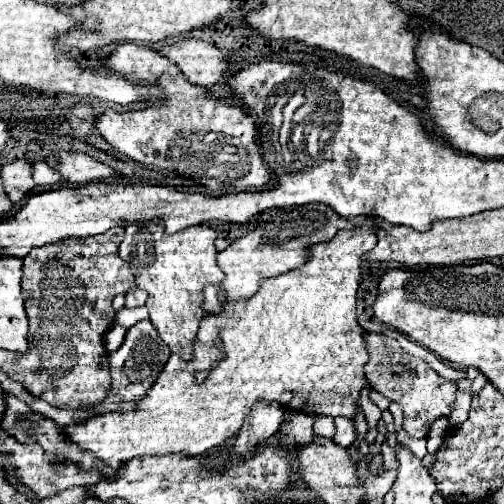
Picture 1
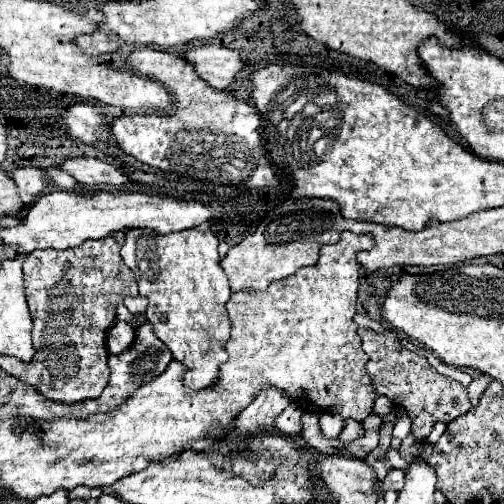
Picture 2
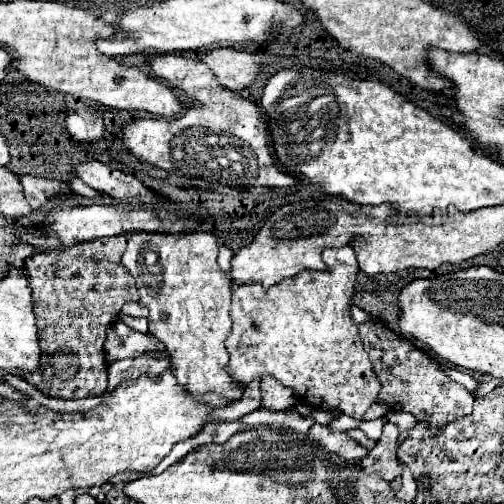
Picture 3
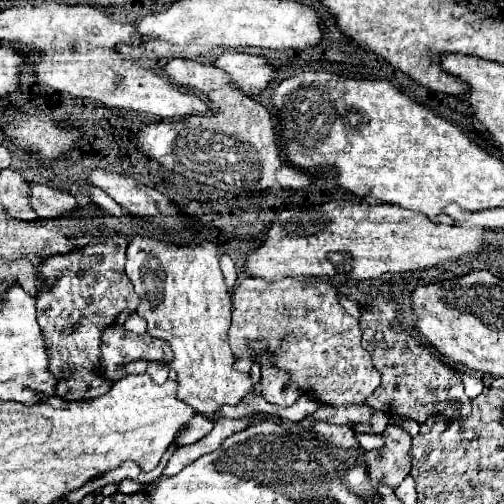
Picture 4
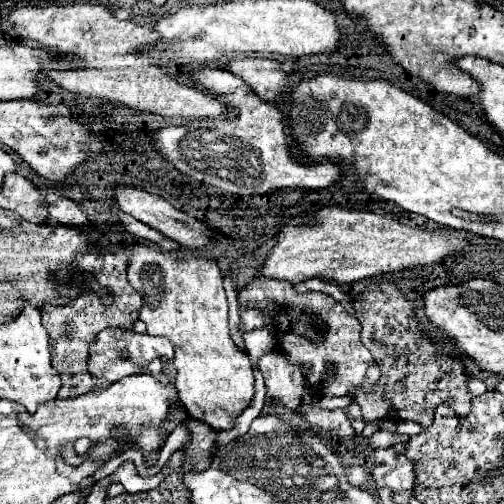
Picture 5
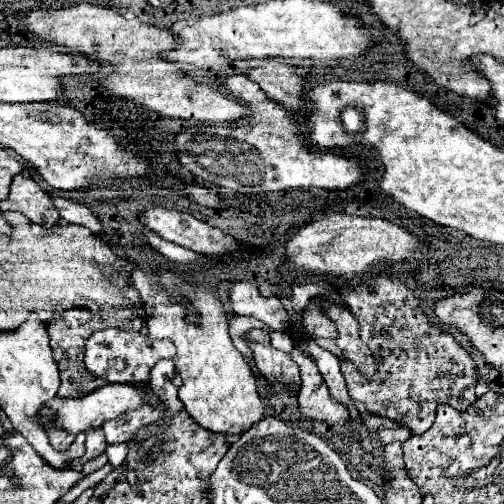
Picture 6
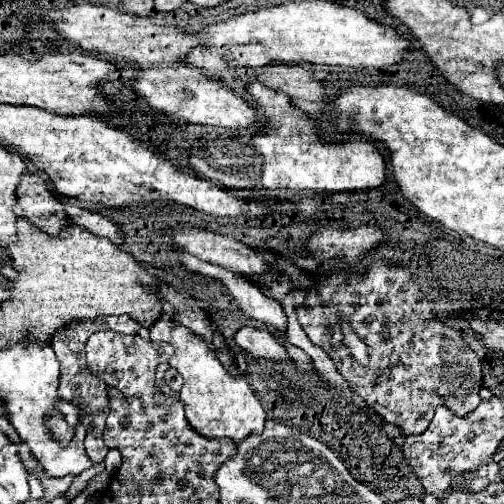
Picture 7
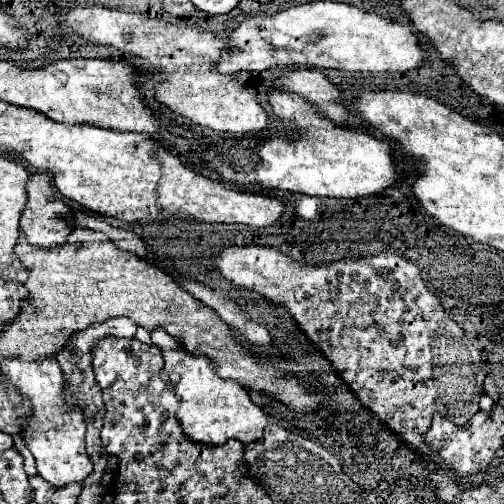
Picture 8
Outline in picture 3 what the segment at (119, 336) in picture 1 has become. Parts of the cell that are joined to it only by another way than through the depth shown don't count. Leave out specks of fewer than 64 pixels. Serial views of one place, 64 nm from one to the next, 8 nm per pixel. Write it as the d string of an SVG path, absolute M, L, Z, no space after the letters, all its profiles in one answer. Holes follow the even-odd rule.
M120 320L108 326L106 342L104 342L104 354L106 354L108 364L122 358L136 358L144 352L156 356L160 352L166 352L166 346L152 334L140 334L140 332L130 330Z

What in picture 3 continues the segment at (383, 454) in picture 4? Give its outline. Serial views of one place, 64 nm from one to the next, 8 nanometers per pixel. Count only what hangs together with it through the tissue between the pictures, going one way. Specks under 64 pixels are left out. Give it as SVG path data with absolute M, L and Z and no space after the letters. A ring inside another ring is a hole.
M386 422L376 448L372 448L362 458L362 468L382 474L386 482L392 482L394 478L402 476L402 466L398 458L398 438L400 438L400 428L396 424Z

